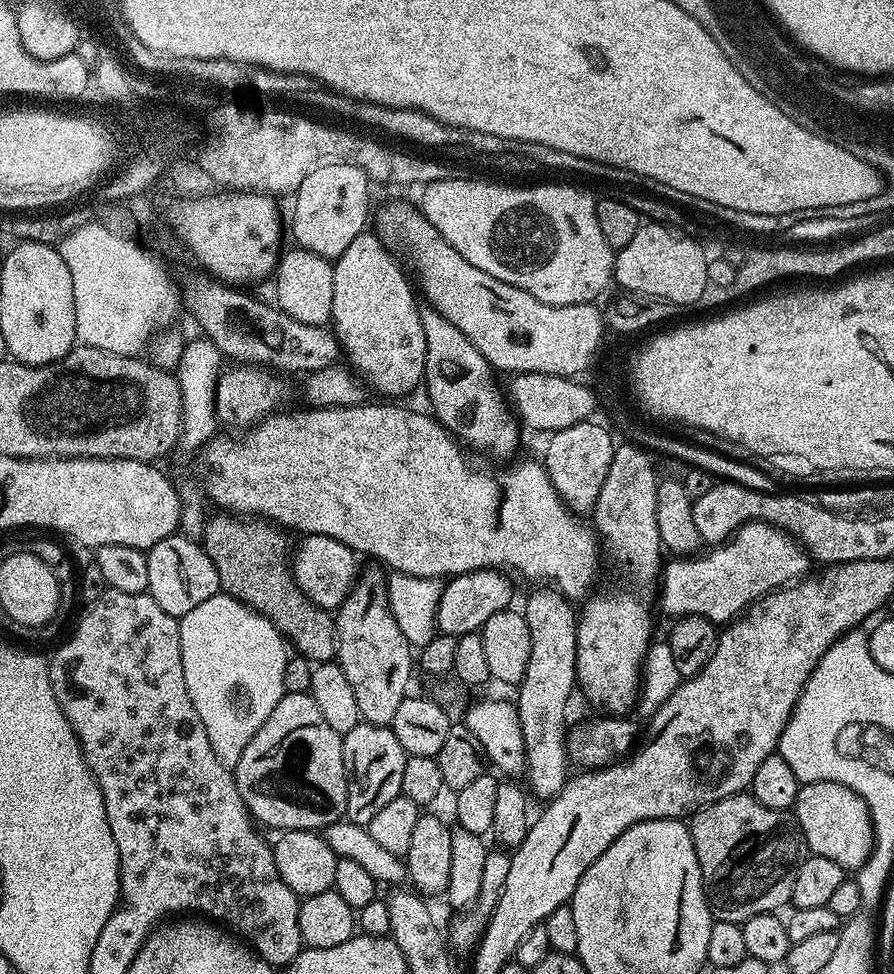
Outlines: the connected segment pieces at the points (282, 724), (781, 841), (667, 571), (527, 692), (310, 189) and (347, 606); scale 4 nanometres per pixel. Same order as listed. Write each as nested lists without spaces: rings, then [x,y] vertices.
[[[289,691],[274,706],[270,718],[242,750],[234,775],[238,794],[253,821],[268,828],[290,832],[323,830],[328,824],[345,819],[348,779],[344,773],[342,736],[330,730],[307,691]]]
[[[742,791],[701,808],[691,817],[690,831],[698,854],[700,877],[704,879],[704,894],[716,920],[743,924],[758,914],[779,913],[779,908],[791,901],[794,878],[798,878],[802,862],[810,855],[800,824],[791,811],[770,810]]]
[[[754,520],[736,529],[727,542],[713,547],[703,554],[691,558],[672,558],[663,565],[664,576],[664,608],[672,618],[681,616],[706,616],[717,626],[727,625],[737,619],[751,604],[763,600],[770,592],[799,581],[809,571],[810,557],[804,551],[804,545],[794,536],[788,535],[781,528],[766,524],[762,520]]]
[[[540,586],[537,592],[532,592],[528,596],[528,601],[525,602],[524,608],[522,607],[522,615],[526,626],[530,630],[530,662],[526,662],[526,674],[520,679],[518,685],[518,691],[520,693],[514,696],[514,703],[516,706],[516,713],[520,719],[520,725],[522,726],[522,738],[524,739],[524,772],[526,777],[528,776],[528,784],[526,783],[526,788],[533,797],[534,795],[540,799],[540,802],[547,802],[552,799],[552,797],[558,795],[562,790],[562,786],[567,780],[570,779],[570,761],[568,759],[568,751],[566,749],[566,727],[564,728],[564,715],[568,712],[568,699],[572,696],[572,688],[577,687],[576,682],[576,621],[578,619],[577,609],[573,606],[571,601],[565,599],[564,595],[556,591],[555,588],[551,586]]]
[[[353,164],[322,166],[322,170],[314,170],[314,174],[309,174],[306,182],[302,182],[302,186],[298,186],[294,194],[293,200],[296,201],[292,204],[292,236],[296,240],[293,241],[301,248],[335,261],[336,257],[342,254],[342,250],[346,250],[346,246],[350,246],[350,242],[354,242],[354,238],[358,238],[358,234],[365,231],[367,224],[364,223],[367,220],[369,223],[368,187],[368,175]]]
[[[380,566],[372,567],[376,568],[368,568],[365,572],[363,569],[357,575],[356,585],[352,587],[352,592],[341,602],[339,608],[335,609],[336,660],[354,690],[354,698],[358,698],[361,721],[365,724],[388,726],[391,725],[399,704],[404,701],[404,697],[409,695],[410,692],[408,683],[412,680],[412,668],[414,672],[414,648],[399,630],[398,623],[391,614],[387,598],[385,569]]]

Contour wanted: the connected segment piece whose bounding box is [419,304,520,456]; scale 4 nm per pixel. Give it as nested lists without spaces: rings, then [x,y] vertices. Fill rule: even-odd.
[[[421,305],[419,317],[426,339],[426,366],[422,382],[433,416],[469,449],[512,455],[518,446],[520,424],[494,380],[496,374],[492,365],[478,353],[478,348],[462,330],[438,314],[431,305]]]

